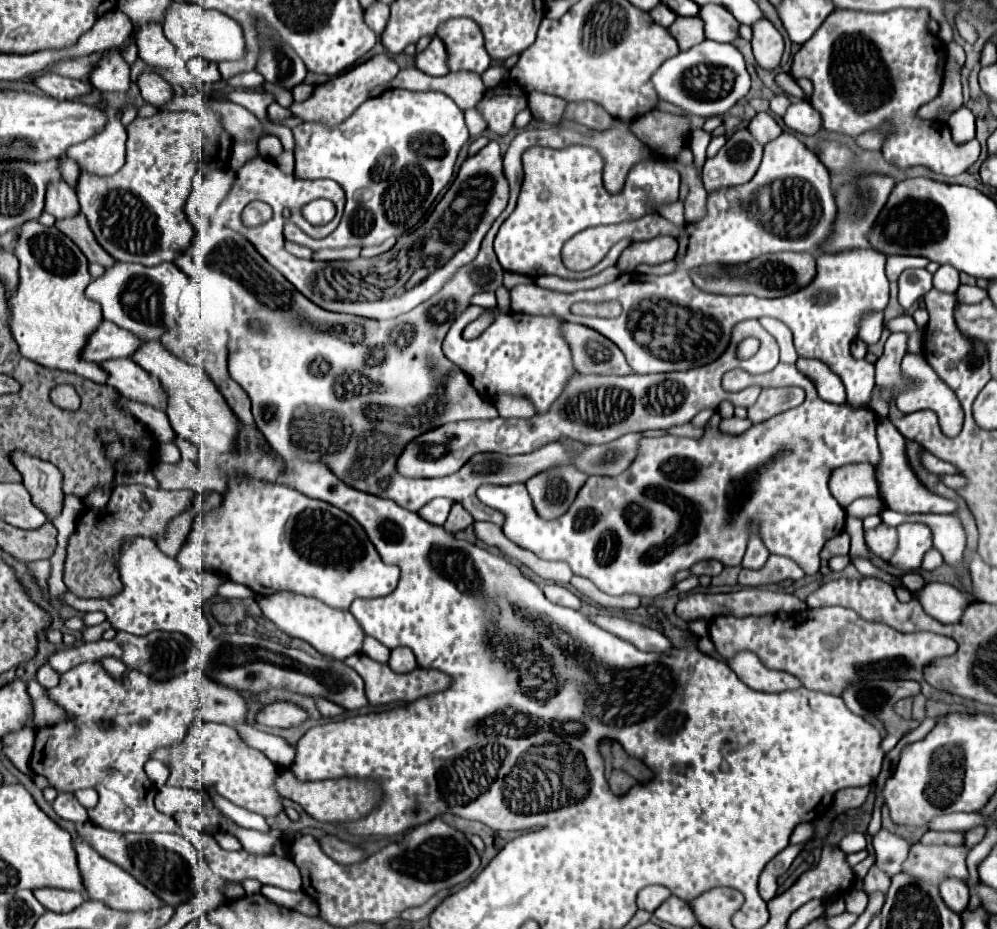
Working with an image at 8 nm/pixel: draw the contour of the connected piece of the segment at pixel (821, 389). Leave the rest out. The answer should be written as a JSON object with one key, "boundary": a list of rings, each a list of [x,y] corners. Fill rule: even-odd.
{"boundary":[[[800,357],[796,361],[796,367],[814,381],[820,399],[824,399],[828,403],[846,403],[846,391],[844,391],[842,381],[840,381],[840,377],[836,373],[830,371],[830,367],[826,363],[822,363],[818,359]]]}

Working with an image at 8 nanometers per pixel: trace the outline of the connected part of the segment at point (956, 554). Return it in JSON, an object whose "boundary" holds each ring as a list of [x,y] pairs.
{"boundary":[[[884,509],[880,513],[882,521],[890,527],[898,527],[900,523],[926,523],[932,529],[934,535],[934,547],[942,553],[944,561],[954,567],[960,573],[960,581],[964,585],[964,591],[970,597],[970,603],[978,601],[974,595],[972,579],[964,567],[964,549],[966,549],[966,533],[962,527],[962,521],[956,515],[936,515],[936,513],[896,513],[892,509]]]}

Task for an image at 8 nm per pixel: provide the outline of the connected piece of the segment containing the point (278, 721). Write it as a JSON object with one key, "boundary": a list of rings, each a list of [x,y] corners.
{"boundary":[[[272,703],[258,713],[256,721],[270,727],[294,727],[306,721],[306,717],[306,711],[292,703]]]}

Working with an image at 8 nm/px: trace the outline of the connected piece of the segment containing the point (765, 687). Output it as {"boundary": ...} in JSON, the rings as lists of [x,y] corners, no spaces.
{"boundary":[[[740,651],[728,659],[728,667],[756,691],[786,691],[800,687],[800,681],[784,671],[768,669],[756,653]]]}

